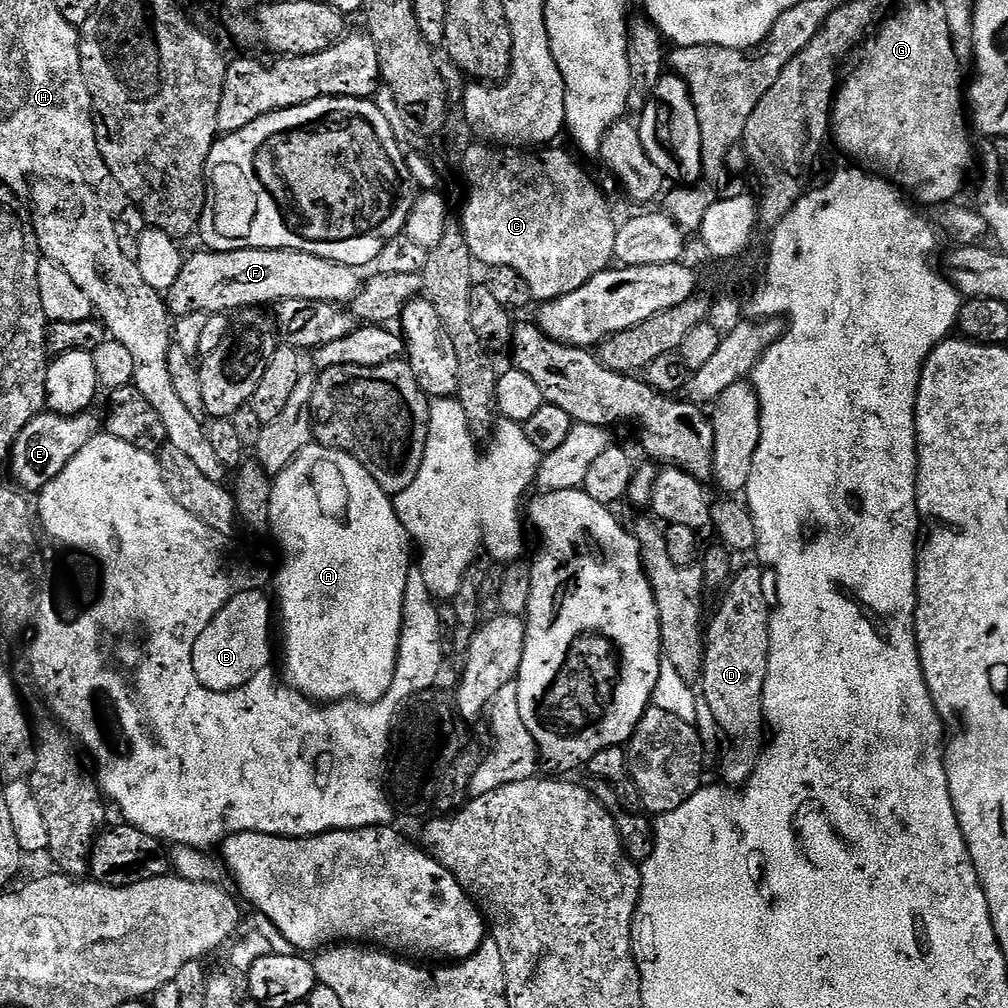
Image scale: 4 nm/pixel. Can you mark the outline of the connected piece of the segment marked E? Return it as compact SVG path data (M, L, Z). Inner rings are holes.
M55 414L33 415L31 422L24 427L12 441L12 476L33 494L39 493L67 464L92 441L97 431L96 420L90 414L57 416Z

